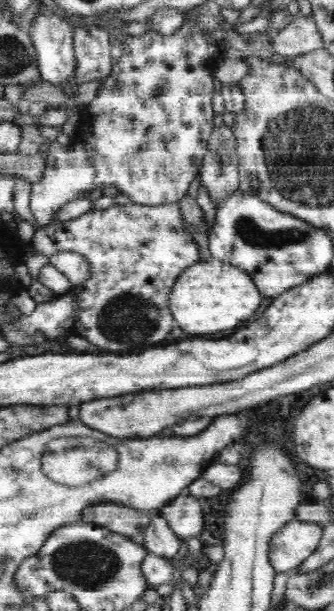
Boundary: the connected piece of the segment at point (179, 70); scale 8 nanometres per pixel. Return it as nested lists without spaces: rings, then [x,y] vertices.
[[[186,17],[183,27],[171,35],[151,30],[128,38],[122,43],[122,57],[113,65],[109,77],[102,82],[99,93],[89,104],[93,121],[85,123],[83,136],[77,137],[70,147],[51,142],[44,155],[46,168],[43,177],[32,183],[30,196],[30,208],[40,228],[55,221],[54,215],[70,201],[100,186],[115,186],[119,193],[141,205],[175,203],[188,194],[191,181],[200,173],[204,153],[216,128],[213,124],[215,111],[211,106],[215,93],[212,73],[217,59],[225,56],[219,43],[203,35],[201,27],[189,27]]]

